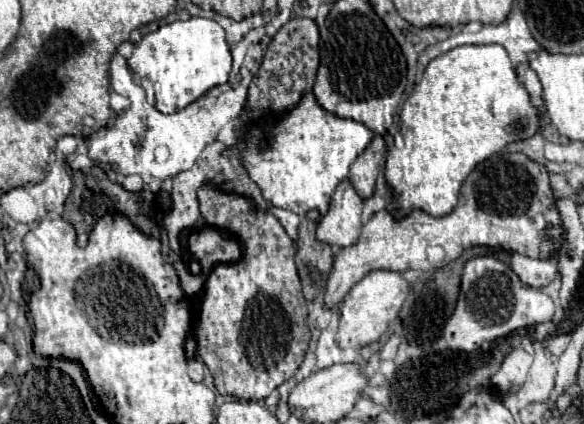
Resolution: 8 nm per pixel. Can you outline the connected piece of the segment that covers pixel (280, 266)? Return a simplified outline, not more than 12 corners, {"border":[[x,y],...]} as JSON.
{"border":[[201,187],[241,257],[205,283],[197,349],[223,397],[265,399],[311,339],[295,245]]}

